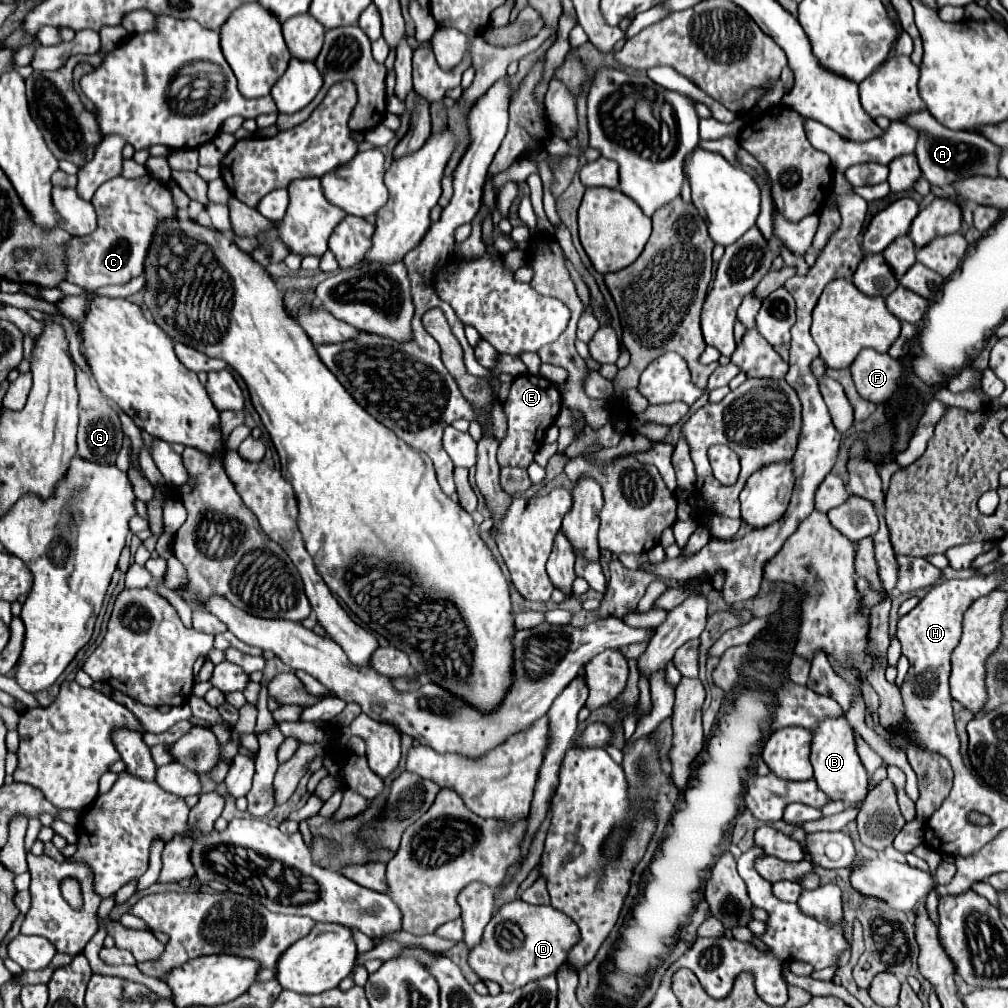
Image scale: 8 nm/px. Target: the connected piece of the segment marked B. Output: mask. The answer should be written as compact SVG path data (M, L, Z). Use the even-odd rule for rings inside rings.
M846 717L826 719L820 723L820 727L814 731L814 737L812 737L810 761L814 767L814 779L818 787L828 795L830 801L844 801L844 803L856 803L856 805L864 803L868 795L868 773L856 753L854 733Z

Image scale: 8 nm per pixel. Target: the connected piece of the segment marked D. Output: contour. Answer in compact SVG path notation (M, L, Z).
M514 899L502 905L492 917L484 931L482 945L470 951L468 963L480 979L492 979L500 983L502 991L514 991L528 981L554 973L578 941L580 931L576 923L562 911L556 911L552 905L530 905L522 899Z

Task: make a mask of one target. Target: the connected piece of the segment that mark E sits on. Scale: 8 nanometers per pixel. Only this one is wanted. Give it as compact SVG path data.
M520 375L514 379L508 399L504 403L504 415L508 419L508 435L500 441L498 463L500 467L528 469L534 461L534 453L542 443L544 431L554 423L560 411L560 393L554 383L538 375Z

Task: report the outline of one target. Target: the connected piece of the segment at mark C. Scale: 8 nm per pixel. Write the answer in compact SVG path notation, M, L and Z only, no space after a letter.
M150 173L138 179L114 177L102 183L92 203L98 213L98 229L86 237L72 237L66 245L66 281L96 291L106 285L124 285L130 279L142 275L148 243L156 225L162 219L176 215L172 195L168 187L156 181Z

